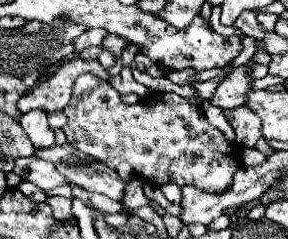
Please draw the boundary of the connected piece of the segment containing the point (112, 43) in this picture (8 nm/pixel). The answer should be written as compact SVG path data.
M108 35L108 37L102 41L102 49L110 51L110 53L114 55L114 59L120 59L124 47L126 47L126 41L120 39L120 37L116 37L116 35Z

